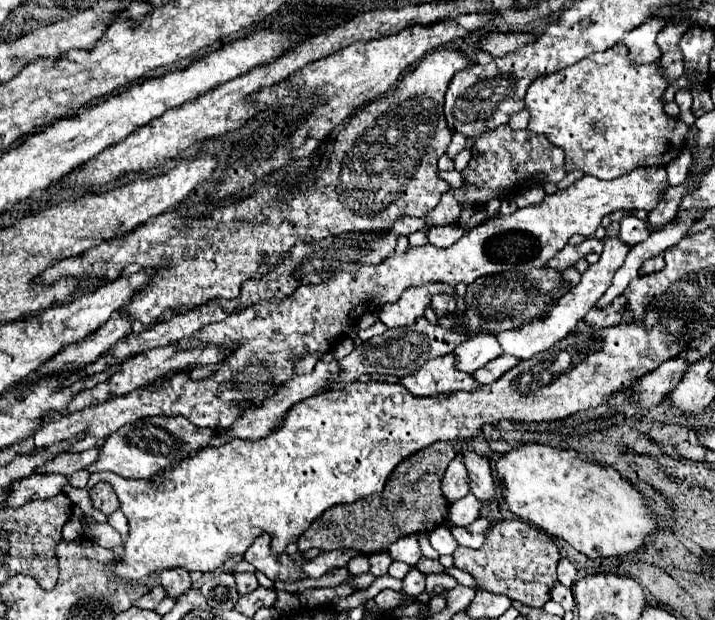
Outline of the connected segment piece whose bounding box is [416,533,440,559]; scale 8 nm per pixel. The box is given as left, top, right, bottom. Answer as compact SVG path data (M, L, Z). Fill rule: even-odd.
M418 533L416 534L416 537L423 557L429 559L439 559L440 555L430 545L427 533Z

